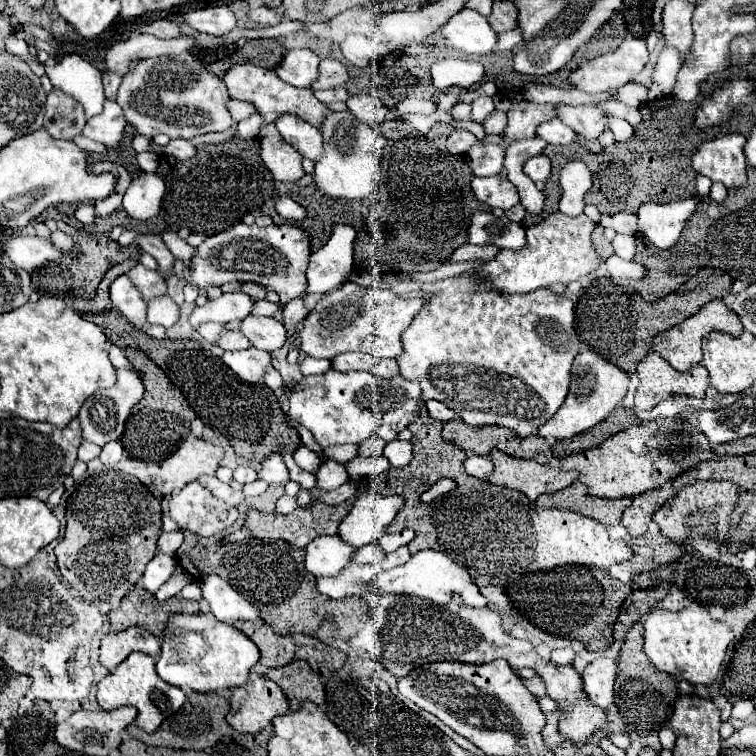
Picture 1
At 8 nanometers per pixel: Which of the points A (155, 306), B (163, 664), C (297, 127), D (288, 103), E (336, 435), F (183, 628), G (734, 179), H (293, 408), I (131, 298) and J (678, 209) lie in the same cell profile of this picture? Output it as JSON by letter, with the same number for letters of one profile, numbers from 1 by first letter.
{"A":1,"B":2,"C":3,"D":4,"E":5,"F":2,"G":6,"H":5,"I":7,"J":8}

